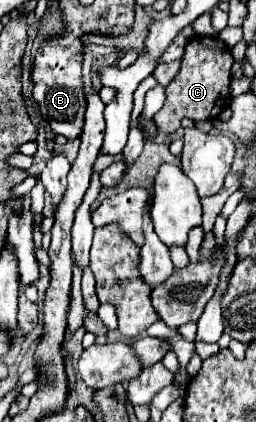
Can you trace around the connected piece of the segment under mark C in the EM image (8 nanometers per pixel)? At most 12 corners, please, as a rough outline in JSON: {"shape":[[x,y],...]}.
{"shape":[[194,36],[154,122],[214,120],[228,108],[234,58]]}

